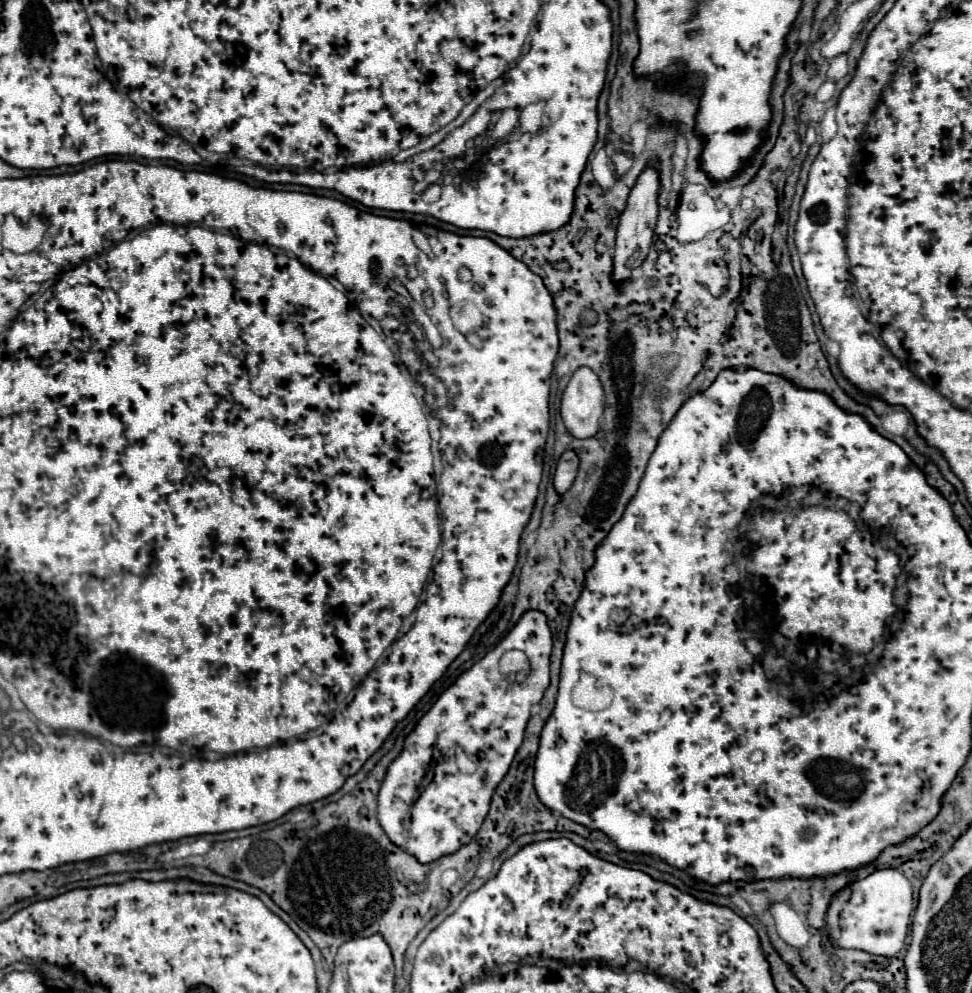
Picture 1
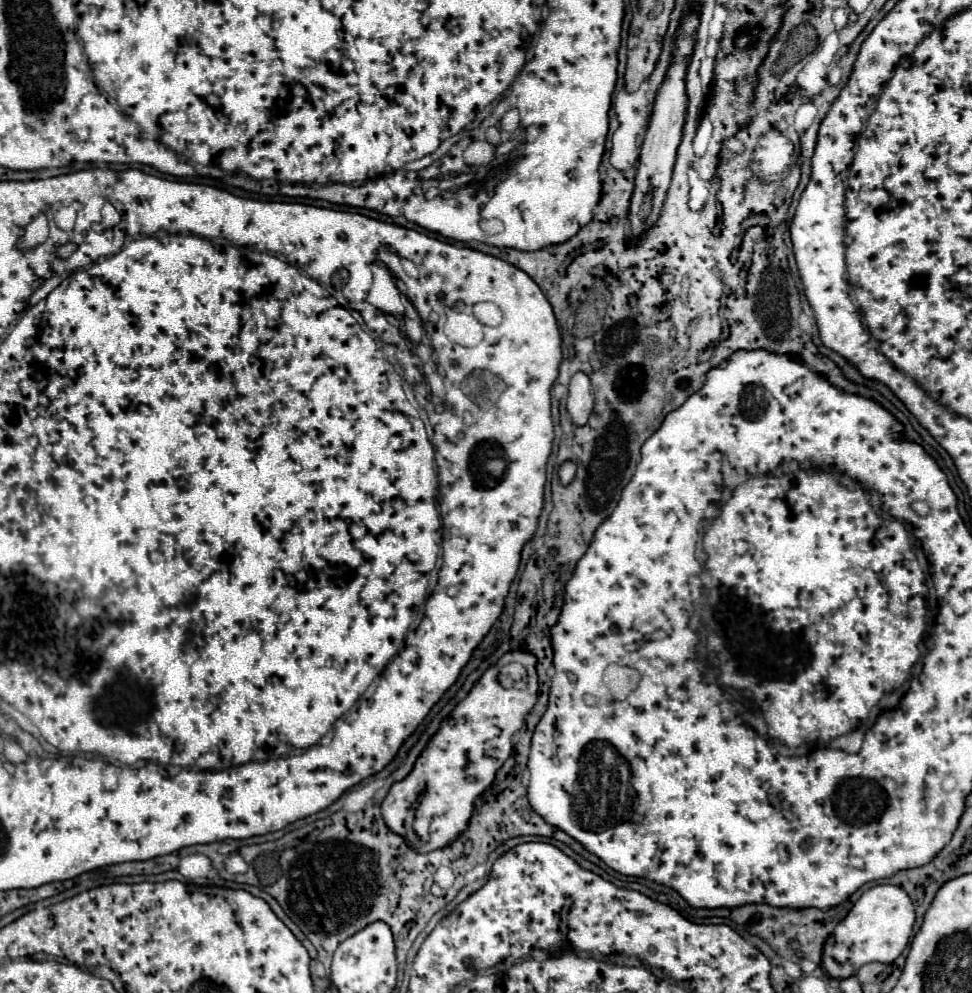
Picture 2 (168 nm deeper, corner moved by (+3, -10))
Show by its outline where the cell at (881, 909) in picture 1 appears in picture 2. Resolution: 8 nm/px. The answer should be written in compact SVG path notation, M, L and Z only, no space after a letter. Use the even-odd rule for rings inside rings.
M889 884L873 886L861 894L847 918L833 930L831 938L827 940L827 954L837 964L849 962L855 968L861 968L867 962L893 962L907 948L913 924L915 910L905 890Z

